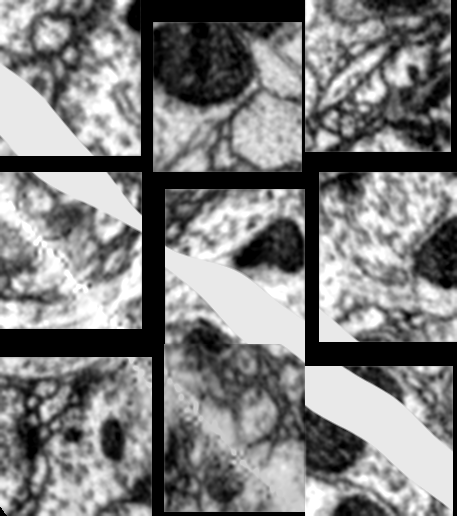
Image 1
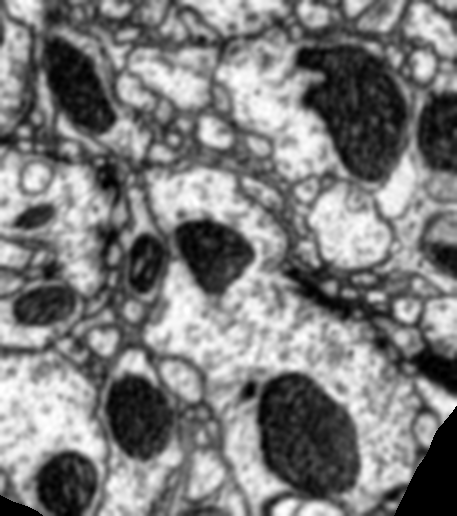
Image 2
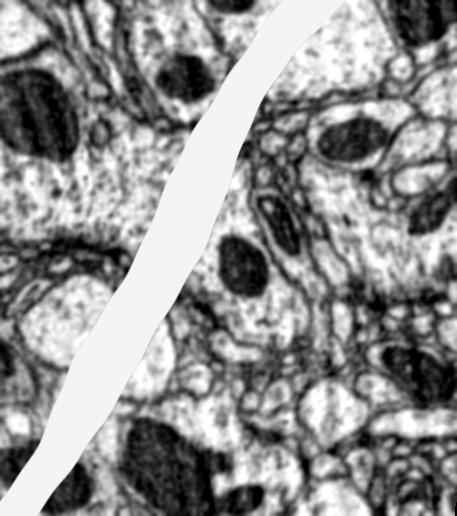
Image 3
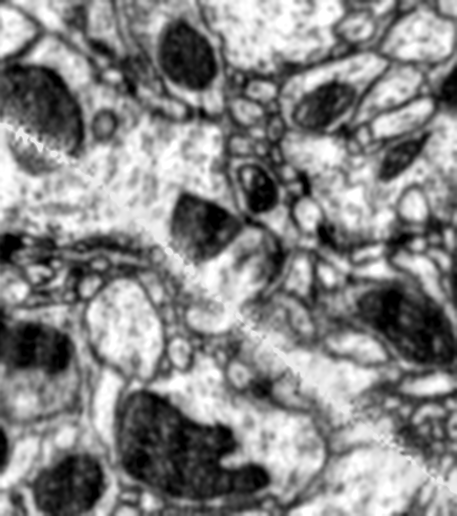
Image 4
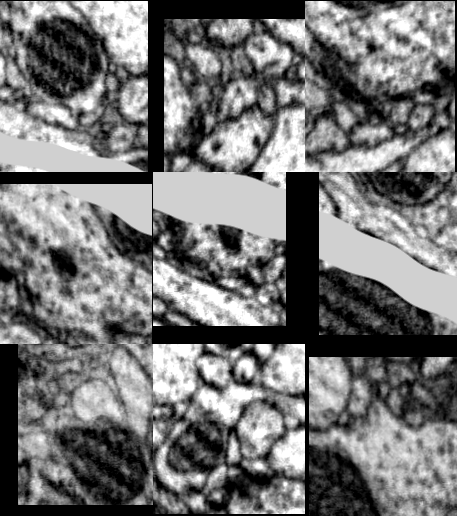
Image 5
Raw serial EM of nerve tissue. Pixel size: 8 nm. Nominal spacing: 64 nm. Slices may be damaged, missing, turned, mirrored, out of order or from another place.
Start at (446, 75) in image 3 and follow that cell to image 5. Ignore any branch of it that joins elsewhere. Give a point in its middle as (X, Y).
(300, 365)

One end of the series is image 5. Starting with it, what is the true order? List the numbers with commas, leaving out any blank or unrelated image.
5, 1, 2, 4, 3

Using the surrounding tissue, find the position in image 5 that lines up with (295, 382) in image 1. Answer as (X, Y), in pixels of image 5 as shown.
(88, 103)

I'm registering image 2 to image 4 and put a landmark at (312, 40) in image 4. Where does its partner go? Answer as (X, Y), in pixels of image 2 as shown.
(8, 372)

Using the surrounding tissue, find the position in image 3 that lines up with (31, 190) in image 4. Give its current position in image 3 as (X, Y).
(11, 173)

